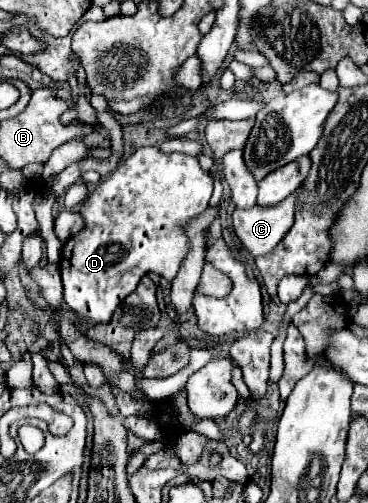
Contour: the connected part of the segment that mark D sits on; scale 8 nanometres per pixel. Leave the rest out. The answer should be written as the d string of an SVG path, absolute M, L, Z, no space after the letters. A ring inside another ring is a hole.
M142 147L138 149L132 157L128 157L110 177L106 177L90 195L84 203L80 203L78 207L78 213L82 215L84 219L84 227L78 235L70 237L64 247L62 247L62 255L60 255L60 273L62 273L62 281L64 281L64 303L76 311L78 315L84 315L96 323L106 323L110 321L114 309L122 303L124 297L128 297L140 283L140 277L146 275L146 273L158 273L160 277L164 279L174 279L174 275L178 273L180 265L182 265L182 257L186 257L186 249L190 249L190 237L186 237L186 225L192 221L192 217L198 217L206 211L208 207L208 201L210 201L210 195L212 195L212 177L202 171L202 167L198 165L198 159L196 157L190 157L190 155L184 155L184 153L160 153L156 147Z

